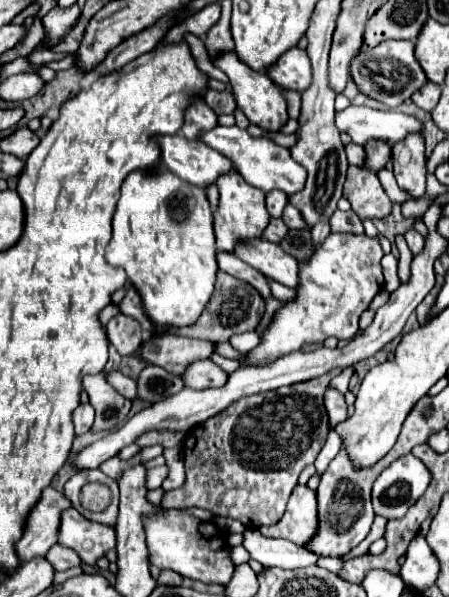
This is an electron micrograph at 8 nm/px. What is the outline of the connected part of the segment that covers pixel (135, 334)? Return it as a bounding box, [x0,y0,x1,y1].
[107,314,143,356]

